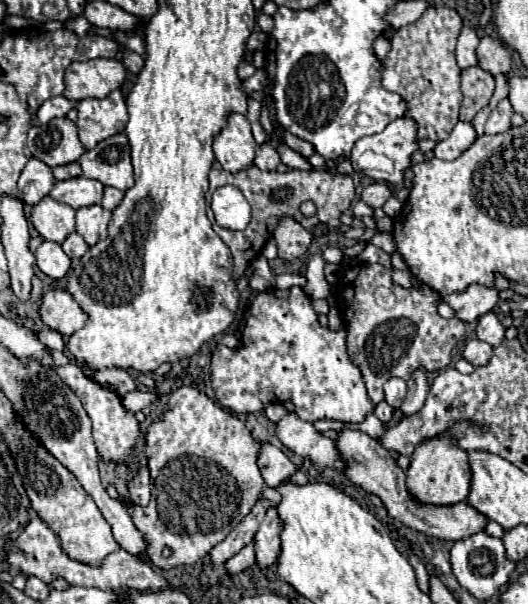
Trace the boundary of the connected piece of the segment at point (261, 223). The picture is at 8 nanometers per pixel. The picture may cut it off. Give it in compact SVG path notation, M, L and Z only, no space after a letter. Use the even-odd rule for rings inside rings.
M218 161L212 163L212 171L210 171L210 189L206 199L210 201L212 191L216 191L216 187L222 185L234 185L238 187L244 197L248 199L248 203L252 205L252 221L248 223L248 227L244 231L222 231L216 223L212 225L216 229L216 233L222 237L222 241L230 247L232 251L232 259L234 259L234 269L232 275L234 279L240 279L240 275L246 271L248 263L264 249L266 241L272 237L278 219L282 215L294 217L298 223L302 223L306 229L312 229L318 223L326 223L328 227L340 227L340 215L350 207L352 199L354 199L354 183L350 175L340 175L340 173L330 173L330 171L318 171L318 169L310 169L310 171L296 171L290 169L286 173L270 173L270 171L260 171L256 165L250 165L248 169L240 171L240 173L228 173L220 167ZM302 201L312 201L316 205L316 213L312 217L304 217L300 213L300 205Z

